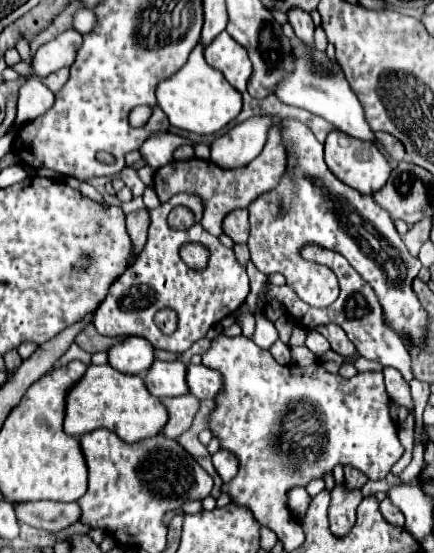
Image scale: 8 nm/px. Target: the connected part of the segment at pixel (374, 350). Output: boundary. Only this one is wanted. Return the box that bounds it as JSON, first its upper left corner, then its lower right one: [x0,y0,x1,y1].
[265,243,411,381]

